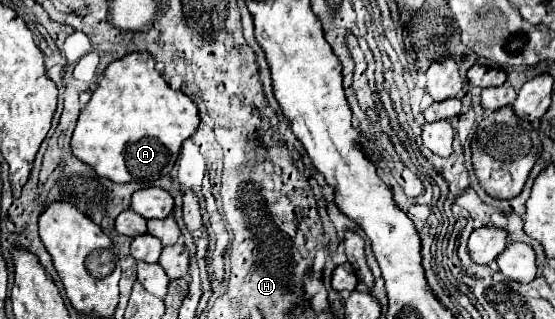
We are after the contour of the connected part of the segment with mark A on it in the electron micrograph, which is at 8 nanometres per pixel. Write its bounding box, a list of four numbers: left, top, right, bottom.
[71,53,197,183]

